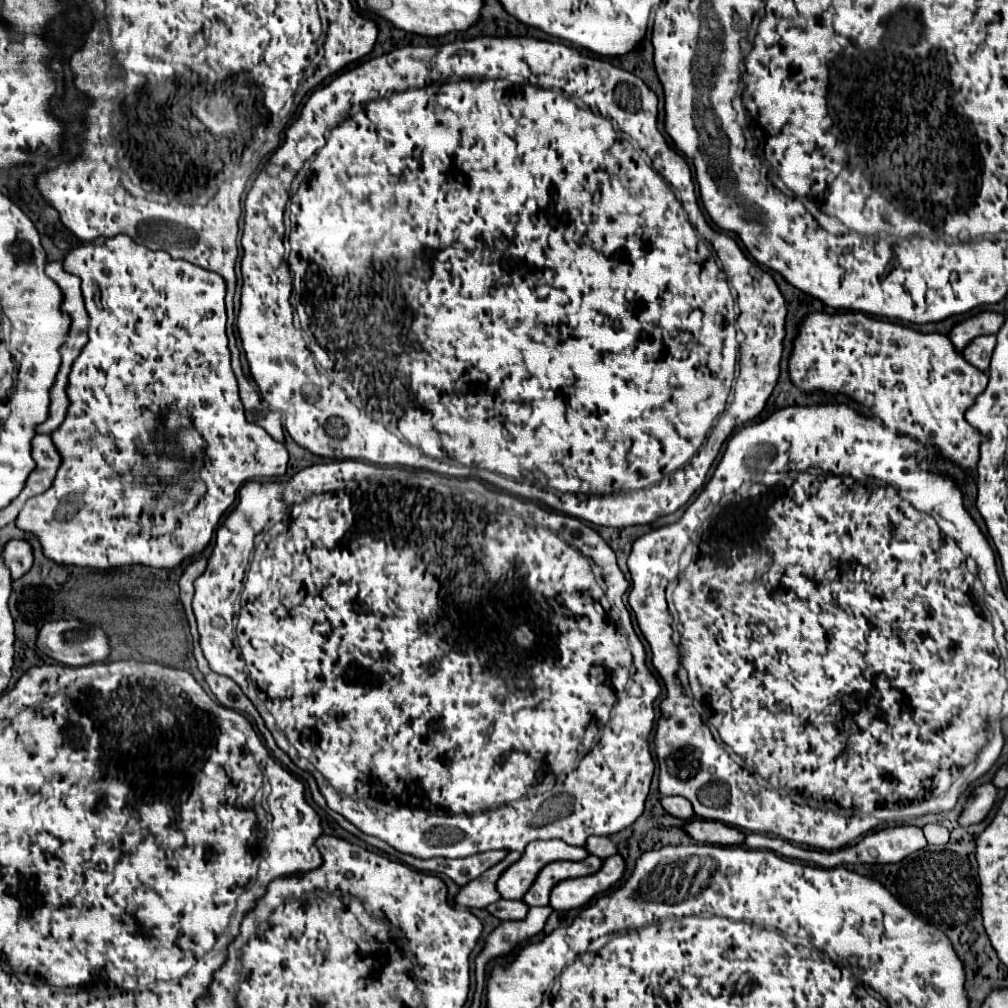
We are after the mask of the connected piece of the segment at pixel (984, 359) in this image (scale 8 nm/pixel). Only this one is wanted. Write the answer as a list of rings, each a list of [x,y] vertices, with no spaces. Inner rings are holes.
[[[978,336],[976,340],[972,340],[972,344],[968,344],[968,348],[964,348],[962,356],[974,368],[988,372],[994,346],[996,346],[996,336]]]

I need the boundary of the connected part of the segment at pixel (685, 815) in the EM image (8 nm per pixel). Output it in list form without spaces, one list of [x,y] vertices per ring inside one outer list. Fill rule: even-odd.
[[[664,796],[662,798],[662,806],[668,814],[680,818],[680,820],[690,820],[694,818],[694,810],[692,804],[688,800],[684,800],[682,796]]]

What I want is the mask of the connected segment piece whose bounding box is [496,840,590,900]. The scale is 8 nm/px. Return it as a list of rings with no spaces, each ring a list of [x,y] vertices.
[[[538,840],[528,844],[522,858],[514,862],[498,880],[498,892],[508,900],[522,900],[524,894],[532,888],[538,872],[556,860],[584,860],[588,858],[584,846],[570,846],[562,840]]]

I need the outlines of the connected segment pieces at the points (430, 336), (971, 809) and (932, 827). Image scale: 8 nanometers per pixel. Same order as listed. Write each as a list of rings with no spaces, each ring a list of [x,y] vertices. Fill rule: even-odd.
[[[480,36],[474,38],[474,40],[466,40],[466,42],[462,42],[462,40],[450,42],[450,44],[444,44],[440,48],[406,46],[406,48],[398,48],[398,50],[392,50],[388,54],[382,54],[378,58],[366,60],[366,62],[354,66],[352,70],[346,70],[346,72],[338,74],[330,84],[316,88],[310,94],[310,98],[306,100],[298,120],[286,130],[284,144],[266,162],[268,166],[280,166],[278,174],[272,176],[266,170],[260,170],[256,180],[254,180],[254,184],[252,184],[252,188],[250,188],[250,192],[248,192],[248,196],[246,196],[246,202],[244,202],[244,229],[242,234],[243,284],[242,298],[240,298],[242,306],[240,306],[240,314],[238,314],[238,332],[240,332],[240,338],[242,338],[244,350],[246,350],[246,358],[248,358],[252,380],[258,384],[258,392],[260,392],[262,400],[270,408],[278,410],[284,416],[284,428],[288,430],[292,440],[296,444],[304,446],[306,450],[310,450],[316,456],[324,456],[324,458],[332,458],[332,460],[366,460],[366,462],[380,464],[380,466],[403,466],[412,470],[423,469],[438,472],[438,474],[448,474],[448,476],[472,476],[478,482],[484,480],[484,482],[490,482],[492,486],[504,490],[503,492],[492,489],[482,482],[486,486],[486,490],[490,490],[490,492],[514,494],[514,496],[520,496],[520,498],[526,498],[526,500],[538,500],[538,502],[544,502],[544,504],[552,502],[552,496],[554,496],[552,492],[546,492],[546,490],[553,490],[558,495],[568,492],[568,496],[560,496],[560,500],[556,500],[556,510],[564,512],[568,516],[576,516],[576,518],[586,520],[586,522],[596,524],[596,526],[624,528],[624,526],[634,526],[634,524],[650,524],[656,518],[674,514],[680,506],[684,506],[704,486],[706,474],[708,474],[712,462],[716,460],[724,440],[730,438],[734,428],[754,420],[764,410],[766,400],[768,400],[768,396],[772,394],[772,390],[774,390],[774,386],[778,382],[780,360],[782,360],[782,350],[784,350],[782,342],[784,342],[784,336],[786,336],[786,328],[784,328],[784,324],[786,324],[786,300],[780,294],[774,278],[766,270],[762,270],[756,262],[748,260],[746,254],[740,250],[740,246],[730,236],[720,234],[720,232],[716,232],[716,250],[714,252],[716,252],[716,258],[722,262],[722,270],[716,266],[714,254],[710,250],[710,242],[702,238],[702,232],[704,230],[712,230],[712,228],[708,224],[704,224],[706,220],[702,220],[702,218],[700,218],[700,222],[694,222],[692,218],[688,220],[688,212],[692,212],[690,216],[694,216],[694,214],[702,216],[702,212],[698,208],[696,194],[694,194],[692,176],[688,174],[688,164],[686,164],[686,160],[682,156],[678,156],[672,148],[668,148],[664,136],[656,128],[656,118],[658,118],[658,98],[638,76],[634,76],[634,74],[630,74],[630,72],[626,72],[622,68],[616,68],[610,62],[604,62],[600,58],[592,58],[592,56],[584,54],[578,48],[564,46],[564,44],[558,44],[558,42],[536,40],[536,38],[528,38],[528,36]],[[306,160],[310,160],[306,176],[300,182],[300,188],[292,196],[292,204],[290,204],[290,228],[292,228],[290,230],[290,248],[292,250],[290,250],[288,264],[286,264],[286,260],[284,260],[284,244],[282,244],[282,238],[284,238],[282,218],[284,218],[284,208],[286,208],[286,202],[288,202],[288,192],[290,192],[292,180],[294,180],[296,172],[304,166]],[[292,278],[294,278],[294,286],[314,286],[312,288],[314,290],[314,302],[310,304],[312,308],[308,308],[308,312],[304,316],[306,322],[302,322],[304,338],[302,338],[300,328],[294,326],[294,308],[290,304]],[[728,282],[736,288],[736,301],[739,309],[737,324],[738,327],[742,328],[742,332],[746,336],[740,346],[738,346],[736,328],[734,328],[734,324],[736,324],[736,303],[734,298],[732,298]],[[388,342],[396,342],[396,346],[398,346],[398,350],[396,350],[398,358],[396,358],[394,370],[392,370],[392,366],[388,368]],[[736,356],[738,356],[740,374],[738,374],[738,382],[736,382],[736,388],[734,388],[734,400],[726,408],[726,400],[728,400],[728,394],[730,394],[730,388],[732,388],[732,380],[734,380],[734,372],[736,372]],[[376,432],[384,432],[384,444],[380,444],[380,440],[376,440],[376,436],[374,436]]]
[[[980,784],[972,792],[972,798],[968,800],[968,804],[960,816],[960,824],[970,826],[970,824],[982,822],[988,816],[988,812],[994,808],[996,796],[998,796],[998,788],[992,788],[992,784]]]
[[[926,824],[922,830],[924,830],[924,836],[930,844],[946,844],[950,840],[948,828],[944,828],[940,824]]]

